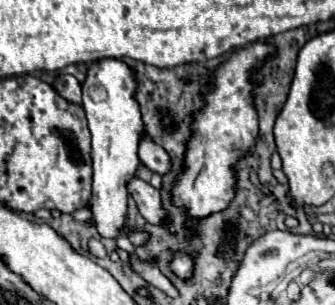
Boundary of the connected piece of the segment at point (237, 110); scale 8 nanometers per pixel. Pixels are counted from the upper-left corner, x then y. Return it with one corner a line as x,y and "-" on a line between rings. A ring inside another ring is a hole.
250,43
244,49
232,53
232,59
222,63
214,73
214,89
206,93
206,105
194,119
194,135
186,151
186,169
174,187
174,203
188,209
192,217
206,217
224,209
234,197
234,173
232,165
254,147
258,137
258,117
252,105
252,85
248,83
248,71
266,55
272,55
274,47
268,43

